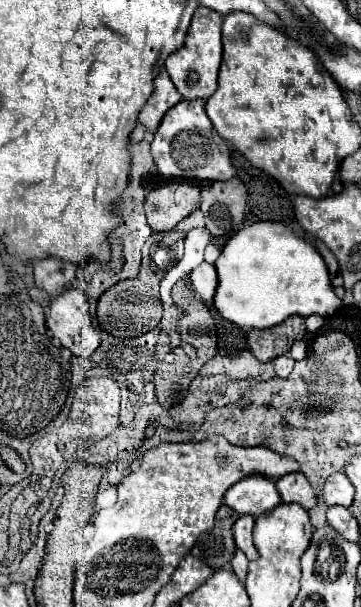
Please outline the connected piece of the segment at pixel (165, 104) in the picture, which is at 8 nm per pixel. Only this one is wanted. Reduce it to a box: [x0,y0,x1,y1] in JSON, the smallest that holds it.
[139,70,181,132]

